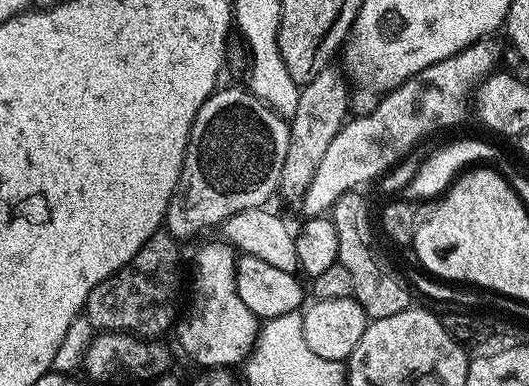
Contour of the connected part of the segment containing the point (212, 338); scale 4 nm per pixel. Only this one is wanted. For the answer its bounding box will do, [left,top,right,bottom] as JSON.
[174,240,260,370]

